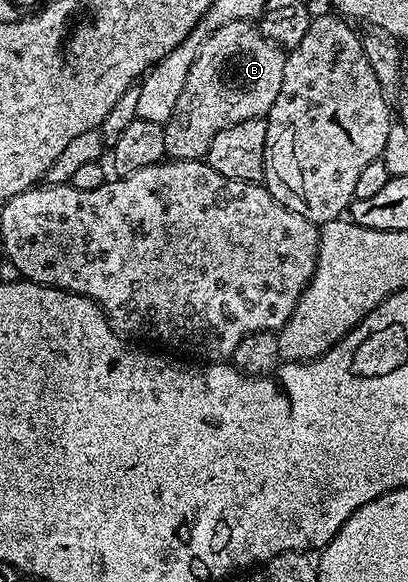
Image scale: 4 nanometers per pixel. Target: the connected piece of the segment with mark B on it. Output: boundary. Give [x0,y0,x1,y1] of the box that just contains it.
[164,21,285,161]

